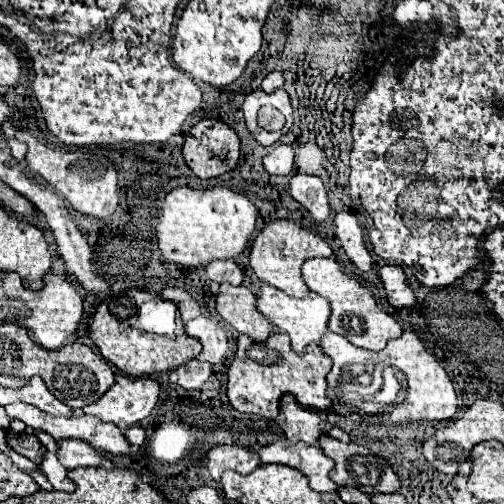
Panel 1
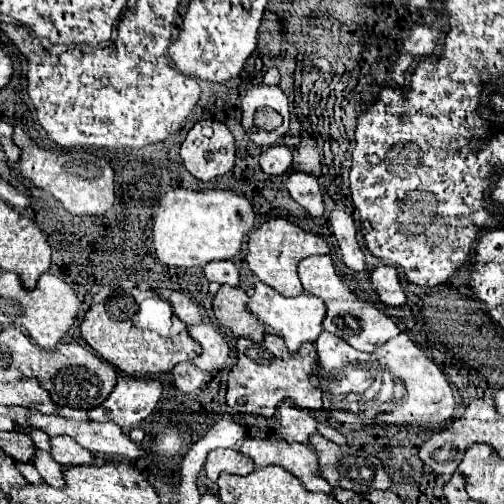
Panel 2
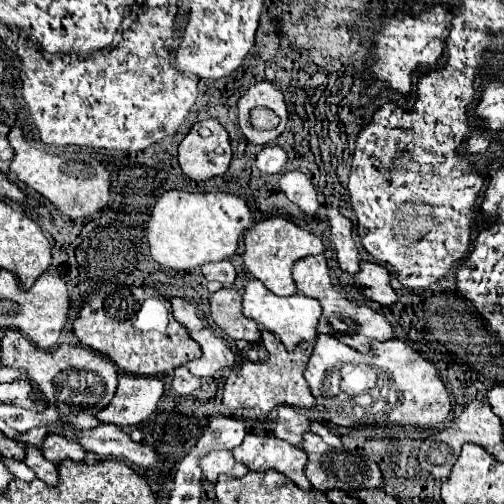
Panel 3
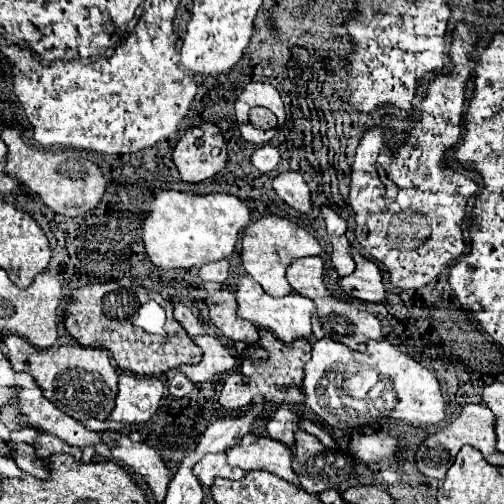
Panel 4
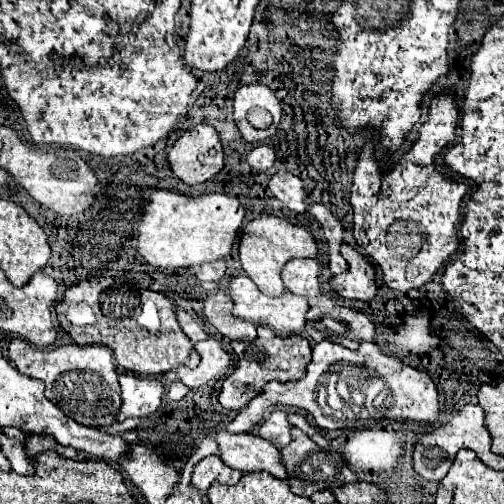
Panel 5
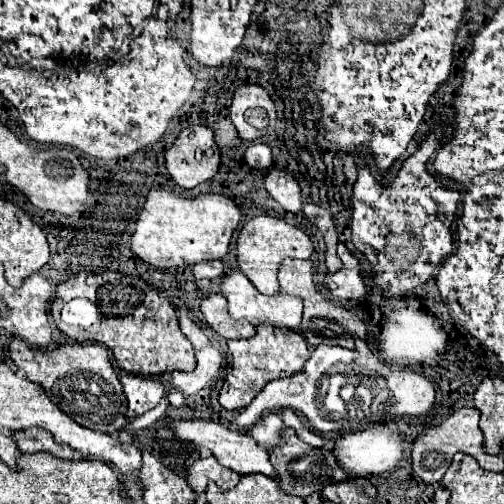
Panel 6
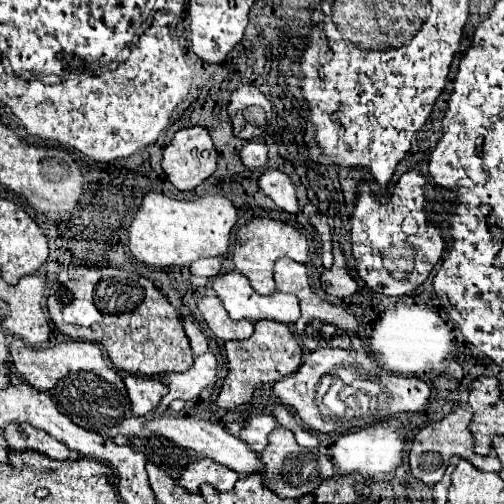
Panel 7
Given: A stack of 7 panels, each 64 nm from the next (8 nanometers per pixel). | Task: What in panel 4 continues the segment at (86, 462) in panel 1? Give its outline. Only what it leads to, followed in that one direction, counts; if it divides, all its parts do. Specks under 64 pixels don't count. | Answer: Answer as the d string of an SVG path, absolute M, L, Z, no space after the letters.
M40 434L34 448L42 460L48 460L52 454L70 454L74 460L82 458L82 450L78 446L70 446L52 434Z

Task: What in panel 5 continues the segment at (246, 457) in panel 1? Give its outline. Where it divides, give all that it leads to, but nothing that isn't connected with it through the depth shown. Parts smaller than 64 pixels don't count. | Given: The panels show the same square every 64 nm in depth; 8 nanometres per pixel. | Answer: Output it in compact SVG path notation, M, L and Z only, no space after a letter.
M208 456L202 458L196 466L194 466L194 474L192 474L192 484L198 490L208 490L208 486L212 484L212 480L218 480L222 484L236 484L242 478L240 470L228 468L220 456Z

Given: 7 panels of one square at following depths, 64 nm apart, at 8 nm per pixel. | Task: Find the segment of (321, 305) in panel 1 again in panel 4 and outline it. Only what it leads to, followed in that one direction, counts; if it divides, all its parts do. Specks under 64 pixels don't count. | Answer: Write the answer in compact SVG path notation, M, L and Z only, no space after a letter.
M246 276L238 282L236 298L238 298L238 316L242 316L244 320L250 320L252 324L258 324L264 330L270 330L284 344L292 344L300 338L306 338L306 340L312 338L312 316L316 314L316 304L310 298L300 296L296 292L288 294L284 298L268 296L260 288L260 284L254 282L250 276Z

